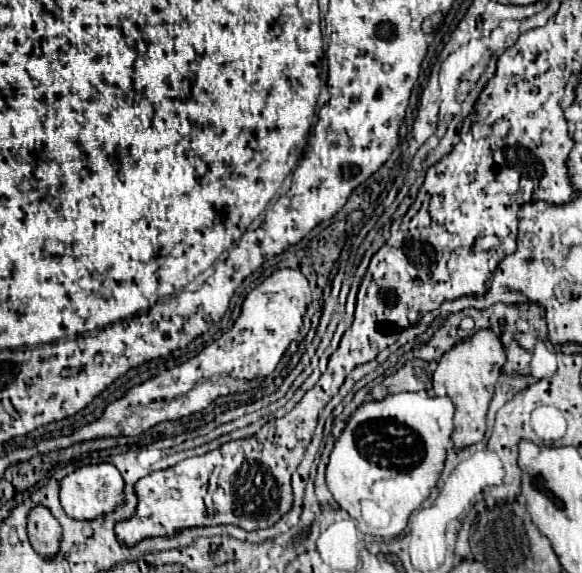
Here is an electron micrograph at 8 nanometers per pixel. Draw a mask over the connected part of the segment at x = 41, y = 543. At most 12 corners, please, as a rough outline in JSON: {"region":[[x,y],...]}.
{"region":[[46,507],[28,515],[28,537],[38,555],[60,549],[62,527]]}

